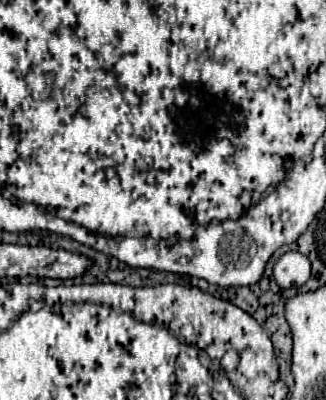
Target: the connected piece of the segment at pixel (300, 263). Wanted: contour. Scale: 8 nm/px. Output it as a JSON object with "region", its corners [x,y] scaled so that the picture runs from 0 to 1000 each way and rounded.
{"region":[[[883,628],[840,663],[840,698],[859,723],[926,718],[951,693],[951,653],[939,638]]]}

